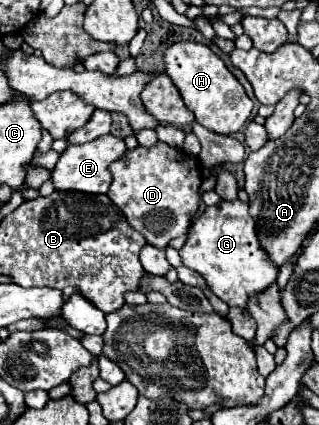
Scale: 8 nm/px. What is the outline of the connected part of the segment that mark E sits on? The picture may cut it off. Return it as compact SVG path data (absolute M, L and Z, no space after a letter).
M105 134L93 142L81 144L81 146L69 146L55 170L51 172L51 180L55 184L57 190L77 190L77 192L85 192L85 194L107 194L109 184L111 184L111 172L109 172L109 164L123 158L127 154L127 146L123 142L123 138L117 138L113 134Z

